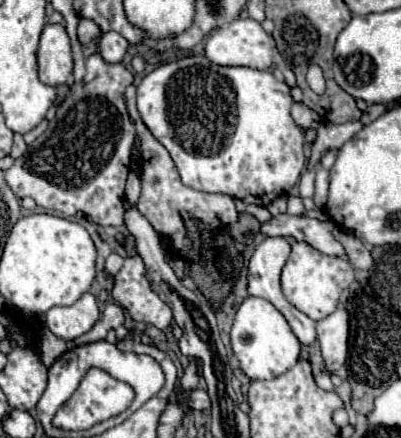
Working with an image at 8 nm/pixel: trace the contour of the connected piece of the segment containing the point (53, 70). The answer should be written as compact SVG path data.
M57 23L45 25L41 33L37 59L39 59L39 79L43 83L59 87L71 81L73 71L71 41L63 25Z

